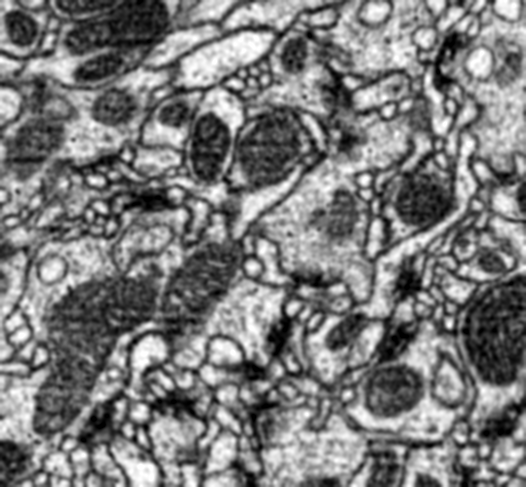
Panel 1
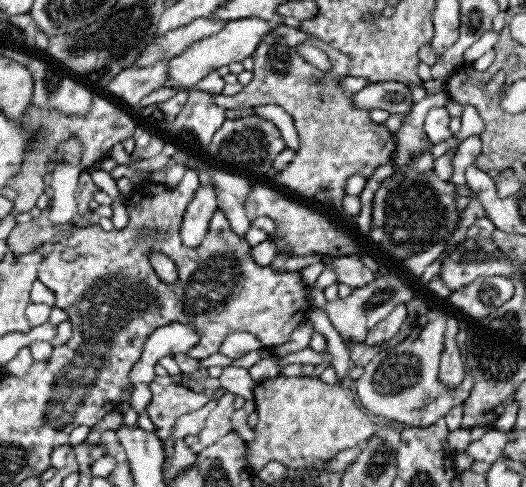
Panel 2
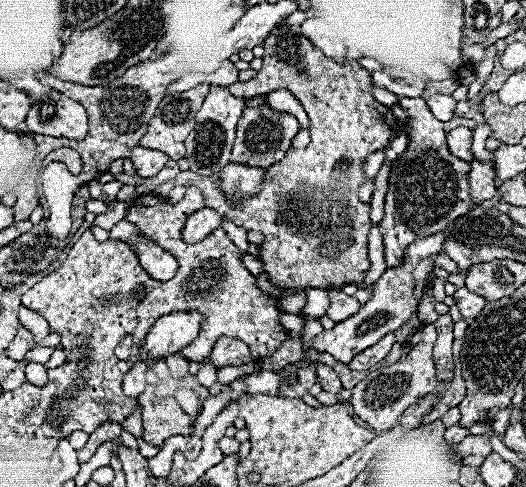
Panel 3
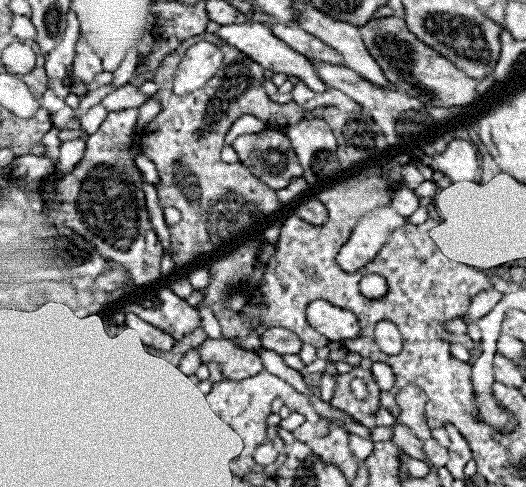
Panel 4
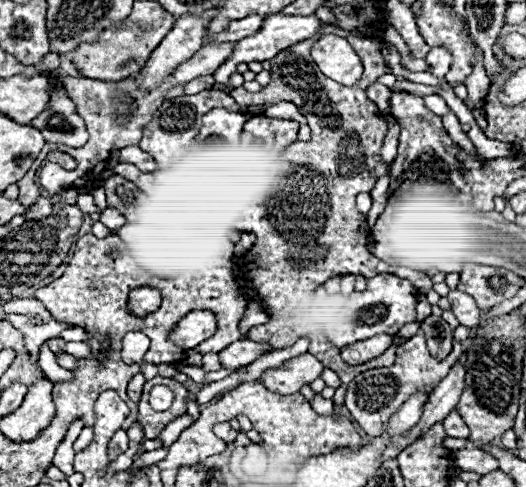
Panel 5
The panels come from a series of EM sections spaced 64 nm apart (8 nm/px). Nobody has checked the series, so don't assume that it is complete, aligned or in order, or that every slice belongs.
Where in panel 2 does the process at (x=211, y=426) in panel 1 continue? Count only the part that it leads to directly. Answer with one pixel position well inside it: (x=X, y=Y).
(x=197, y=419)

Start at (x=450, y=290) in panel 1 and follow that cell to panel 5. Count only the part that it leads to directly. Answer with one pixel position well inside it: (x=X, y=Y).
(x=467, y=312)

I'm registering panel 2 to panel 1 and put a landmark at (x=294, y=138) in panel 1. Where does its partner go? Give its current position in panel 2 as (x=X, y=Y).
(x=270, y=139)

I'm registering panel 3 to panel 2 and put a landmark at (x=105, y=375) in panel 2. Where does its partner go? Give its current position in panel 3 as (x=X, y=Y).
(x=98, y=387)

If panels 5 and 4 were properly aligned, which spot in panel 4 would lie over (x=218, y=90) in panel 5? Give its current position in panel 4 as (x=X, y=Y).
(x=316, y=104)

